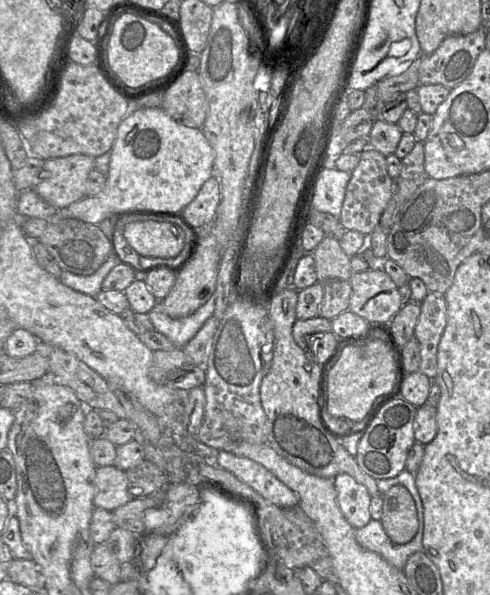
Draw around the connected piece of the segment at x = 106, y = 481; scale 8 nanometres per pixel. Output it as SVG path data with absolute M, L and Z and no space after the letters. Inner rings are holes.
M116 466L97 467L95 485L96 494L93 500L95 508L112 512L132 500L128 493L126 471Z

